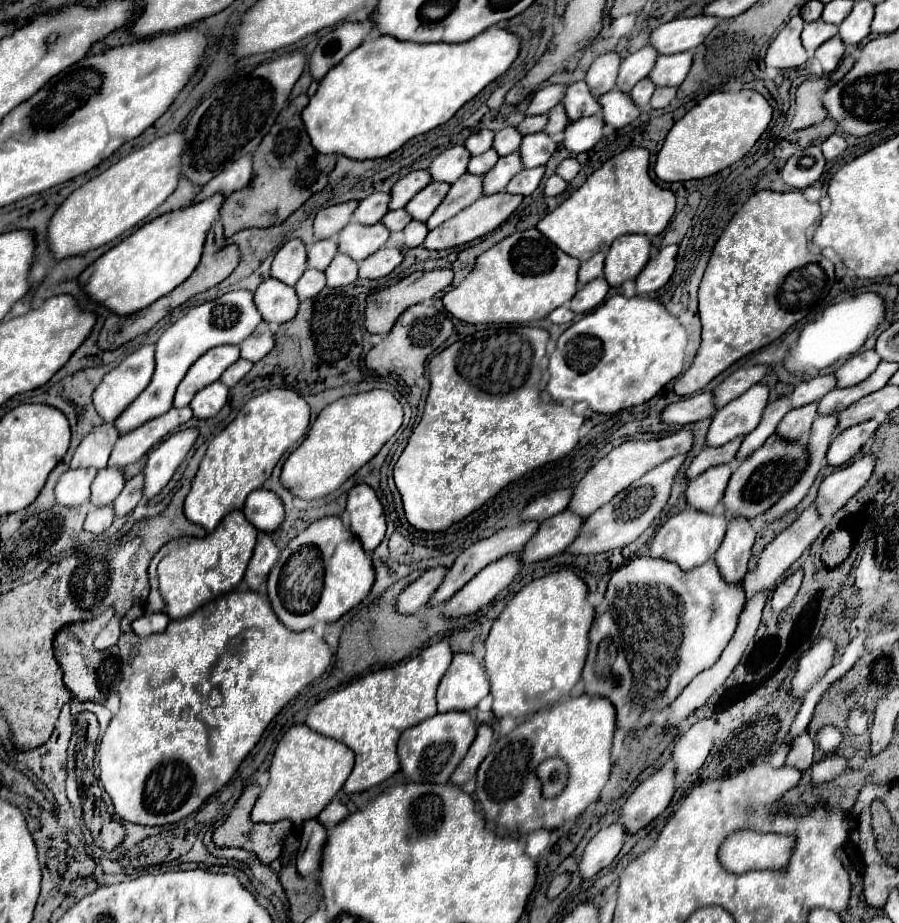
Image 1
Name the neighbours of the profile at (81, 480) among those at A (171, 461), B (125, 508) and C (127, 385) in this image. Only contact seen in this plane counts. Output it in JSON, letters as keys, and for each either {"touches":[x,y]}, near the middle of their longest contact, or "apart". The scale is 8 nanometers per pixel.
{"A":"apart","B":"apart","C":"apart"}

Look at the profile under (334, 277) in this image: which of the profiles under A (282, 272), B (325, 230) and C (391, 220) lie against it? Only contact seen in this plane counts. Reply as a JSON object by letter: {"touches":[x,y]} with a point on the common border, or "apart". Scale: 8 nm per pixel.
{"A":"apart","B":"apart","C":"apart"}

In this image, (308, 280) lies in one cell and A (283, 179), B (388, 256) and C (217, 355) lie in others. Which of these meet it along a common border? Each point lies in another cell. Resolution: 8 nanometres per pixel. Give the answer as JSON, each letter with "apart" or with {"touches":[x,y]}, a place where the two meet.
{"A":"apart","B":"apart","C":"apart"}

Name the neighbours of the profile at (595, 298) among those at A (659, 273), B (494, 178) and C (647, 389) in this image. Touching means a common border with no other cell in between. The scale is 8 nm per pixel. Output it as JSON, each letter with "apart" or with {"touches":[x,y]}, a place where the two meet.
{"A":"apart","B":"apart","C":{"touches":[594,308]}}

